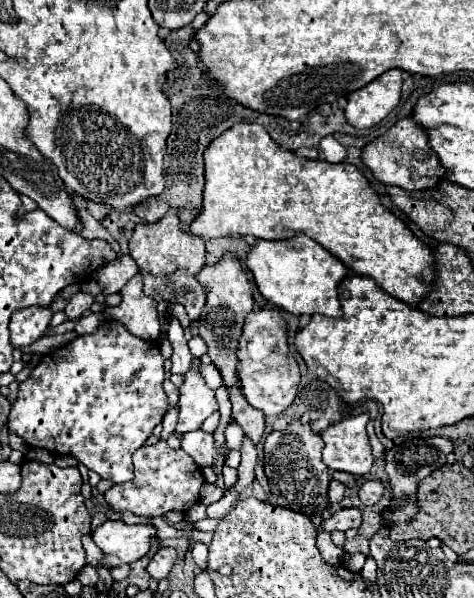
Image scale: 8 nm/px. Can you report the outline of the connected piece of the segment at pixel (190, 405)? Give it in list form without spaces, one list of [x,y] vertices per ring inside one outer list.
[[[195,360],[193,370],[189,374],[185,374],[185,382],[179,388],[181,412],[179,412],[175,430],[181,434],[199,430],[201,424],[205,422],[205,418],[209,418],[217,410],[215,392],[205,386],[205,380],[197,372],[197,366],[199,366],[199,360]]]

